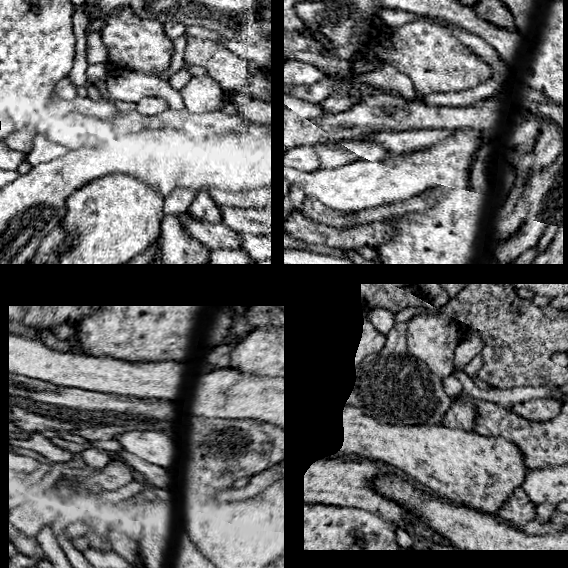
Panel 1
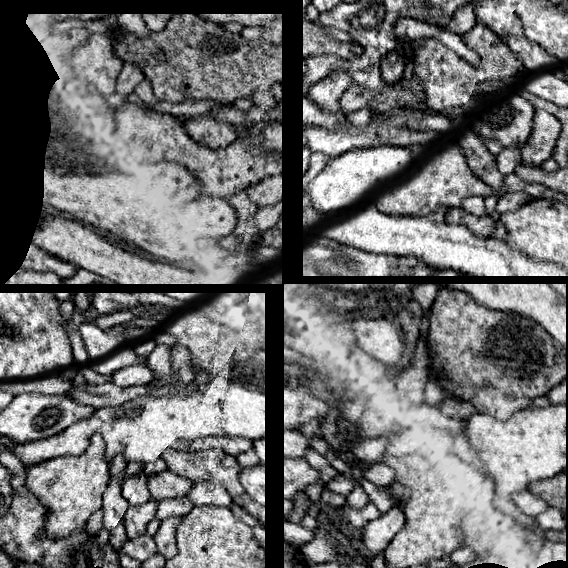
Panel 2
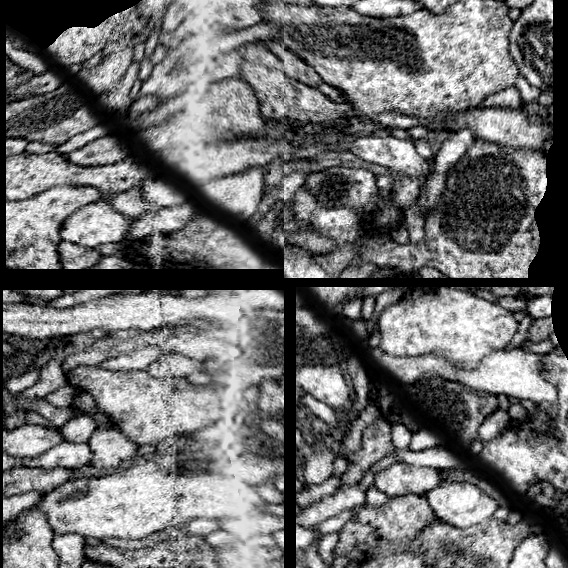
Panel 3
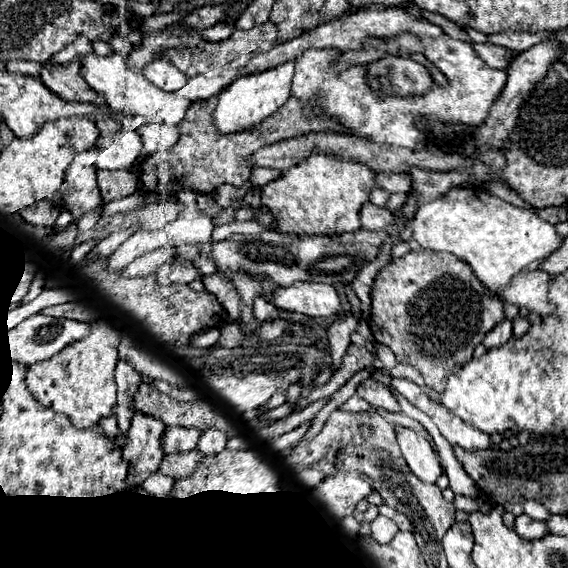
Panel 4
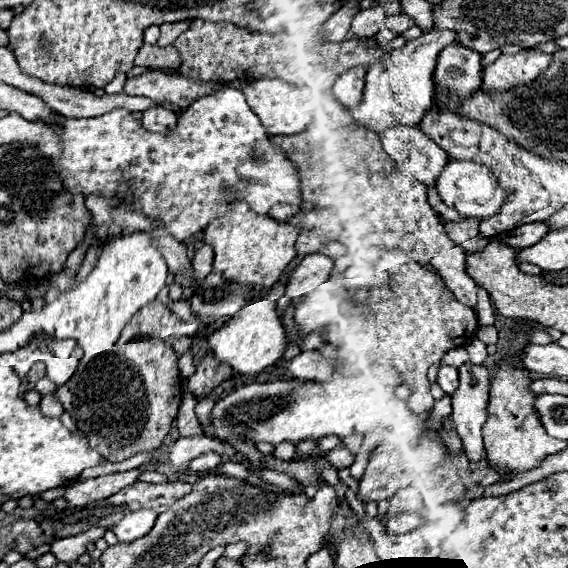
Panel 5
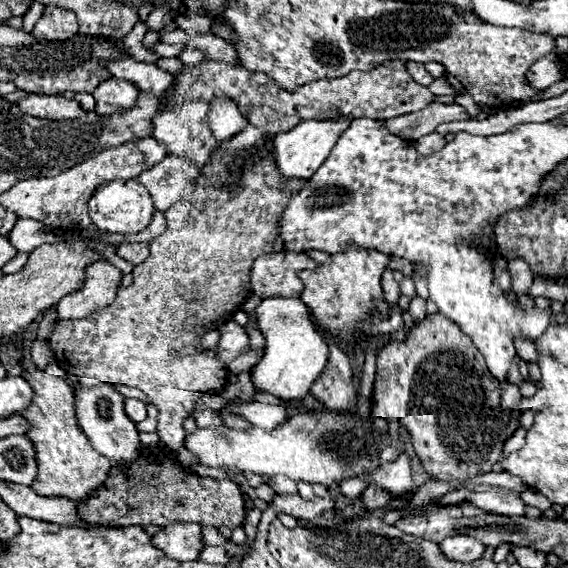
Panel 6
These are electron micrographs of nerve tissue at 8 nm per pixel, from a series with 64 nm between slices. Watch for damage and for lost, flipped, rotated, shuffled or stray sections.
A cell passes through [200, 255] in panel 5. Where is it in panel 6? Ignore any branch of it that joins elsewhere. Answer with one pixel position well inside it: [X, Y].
[392, 289]

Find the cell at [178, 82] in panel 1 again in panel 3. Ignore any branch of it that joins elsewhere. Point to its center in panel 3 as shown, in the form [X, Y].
[111, 447]

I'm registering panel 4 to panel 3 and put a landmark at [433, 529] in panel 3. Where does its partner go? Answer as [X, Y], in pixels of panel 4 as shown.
[393, 457]

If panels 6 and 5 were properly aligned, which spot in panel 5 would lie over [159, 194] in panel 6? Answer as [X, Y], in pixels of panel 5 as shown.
[433, 172]

